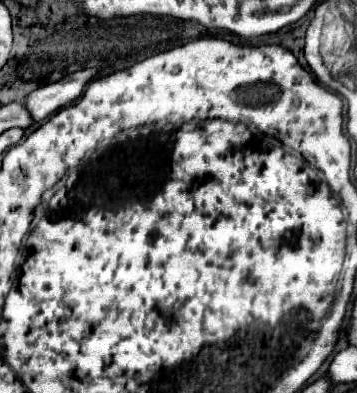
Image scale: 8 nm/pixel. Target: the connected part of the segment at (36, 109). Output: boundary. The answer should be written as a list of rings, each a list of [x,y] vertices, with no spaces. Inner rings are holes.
[[[79,70],[79,72],[73,72],[53,84],[45,84],[45,86],[39,86],[37,90],[33,90],[23,100],[23,106],[27,108],[31,120],[41,122],[47,116],[51,116],[53,112],[57,112],[59,108],[77,100],[83,92],[83,86],[95,74],[97,74],[97,70]]]

